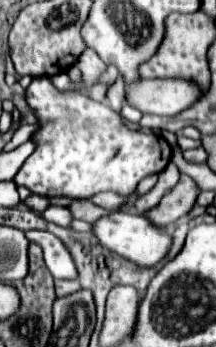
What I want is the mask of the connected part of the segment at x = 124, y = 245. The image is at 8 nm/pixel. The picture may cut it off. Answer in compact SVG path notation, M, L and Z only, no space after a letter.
M112 212L104 218L100 218L94 224L92 232L98 236L100 244L104 244L112 252L124 256L126 260L140 264L140 268L156 266L162 258L166 258L166 254L170 252L170 246L172 246L172 236L164 228L152 224L146 216L134 214L134 212Z

